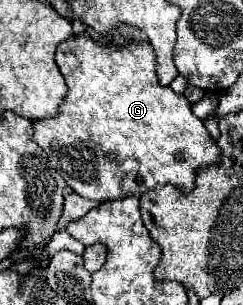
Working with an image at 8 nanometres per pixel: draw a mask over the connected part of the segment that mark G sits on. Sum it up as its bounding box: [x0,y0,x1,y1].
[33,33,221,201]

